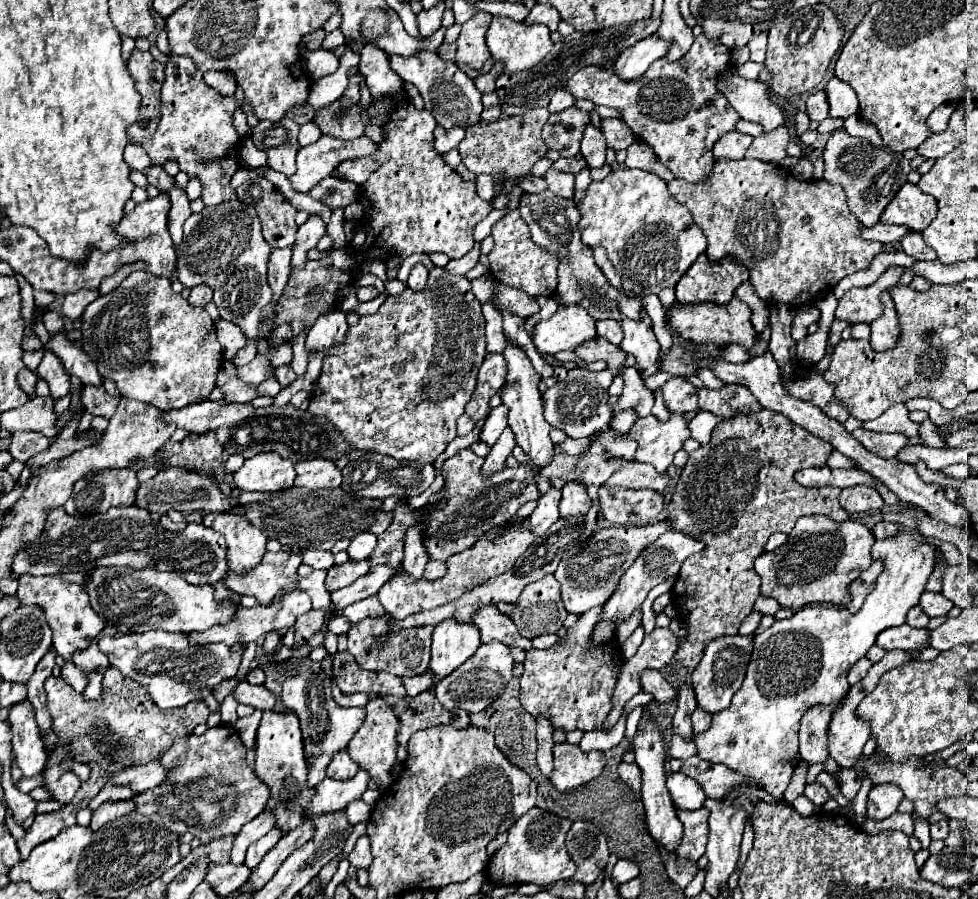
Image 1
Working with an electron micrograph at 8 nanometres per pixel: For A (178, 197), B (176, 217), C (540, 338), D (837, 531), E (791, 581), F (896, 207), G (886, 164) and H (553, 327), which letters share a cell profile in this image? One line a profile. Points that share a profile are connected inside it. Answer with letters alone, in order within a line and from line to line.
A B
C H
D E
F
G

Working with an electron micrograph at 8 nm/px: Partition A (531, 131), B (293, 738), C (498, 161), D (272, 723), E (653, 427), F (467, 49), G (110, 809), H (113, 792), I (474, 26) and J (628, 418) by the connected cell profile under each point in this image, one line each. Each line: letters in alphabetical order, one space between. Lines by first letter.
A C
B D
E
F I
G
H
J

